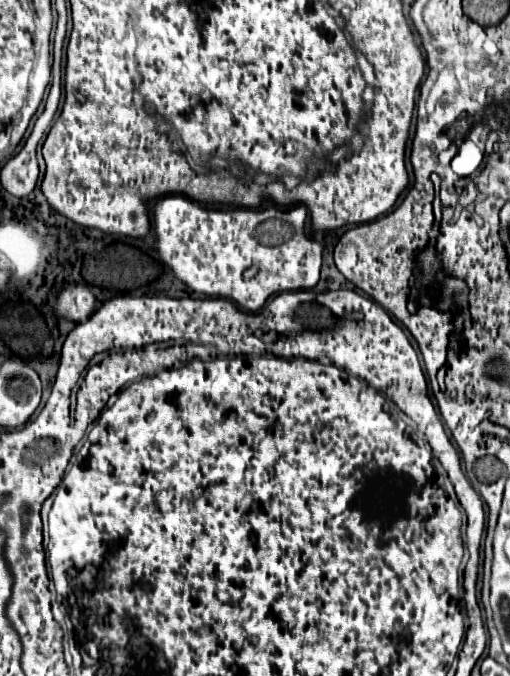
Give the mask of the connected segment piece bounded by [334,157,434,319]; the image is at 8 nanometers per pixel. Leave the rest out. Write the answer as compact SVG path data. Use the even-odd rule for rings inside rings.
M414 157L414 185L402 199L402 203L390 213L373 222L363 223L346 231L334 247L334 261L338 271L356 287L360 287L366 295L370 295L378 305L382 305L388 313L398 319L398 309L406 307L408 293L412 285L412 267L414 255L420 247L424 247L432 233L434 213L434 185L428 177L430 169L420 157Z

